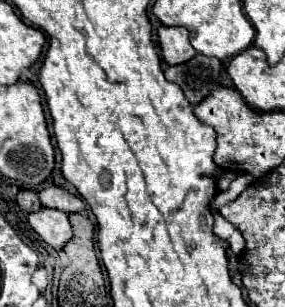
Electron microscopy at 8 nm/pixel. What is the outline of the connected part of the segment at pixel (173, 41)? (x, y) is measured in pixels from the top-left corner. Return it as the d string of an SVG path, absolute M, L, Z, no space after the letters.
M160 26L158 28L158 42L162 48L162 56L170 66L188 62L196 50L192 48L188 40L188 30L186 28L170 28L170 26Z

